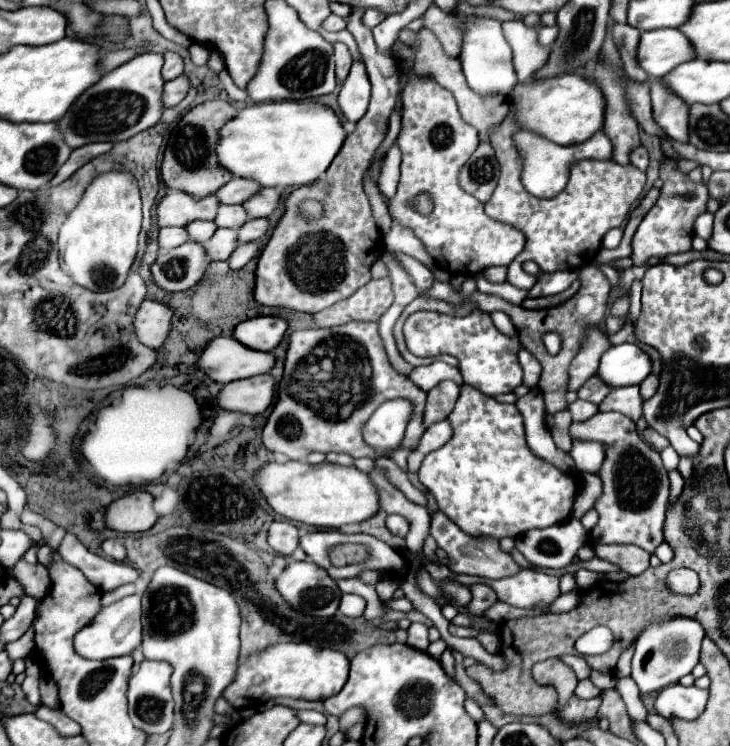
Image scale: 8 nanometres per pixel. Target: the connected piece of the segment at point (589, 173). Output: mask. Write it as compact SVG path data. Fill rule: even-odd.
M508 114L506 120L492 132L492 148L496 150L496 158L500 162L500 180L484 208L490 218L504 220L526 234L524 250L508 266L508 282L516 288L530 290L536 282L536 276L526 274L522 264L532 260L542 272L578 270L580 266L588 266L594 260L594 246L596 252L600 252L602 236L624 222L630 206L642 194L646 174L632 164L620 166L614 160L582 160L572 166L568 186L558 196L546 200L530 196L520 182L522 162L514 160L514 154L518 152L512 144L512 134L516 130L516 122Z

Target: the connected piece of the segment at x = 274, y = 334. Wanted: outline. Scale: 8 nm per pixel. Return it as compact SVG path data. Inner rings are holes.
M258 316L240 322L234 328L232 336L240 340L240 344L244 344L246 348L270 352L282 340L284 332L286 332L286 320L276 316Z

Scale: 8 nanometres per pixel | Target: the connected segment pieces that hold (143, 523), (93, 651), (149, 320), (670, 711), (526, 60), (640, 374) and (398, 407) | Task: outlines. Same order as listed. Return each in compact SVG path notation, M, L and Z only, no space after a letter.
M144 490L114 500L104 514L104 524L116 532L146 532L156 522L152 496Z
M140 594L126 596L106 608L92 620L92 624L84 626L74 636L74 648L80 656L90 660L106 660L114 656L132 654L142 644L142 624L140 624Z
M144 300L136 312L134 328L138 340L148 348L160 348L170 332L172 310L156 300Z
M672 684L664 688L656 698L656 712L664 718L682 718L696 720L706 708L706 690L696 686L680 686Z
M504 22L504 36L514 52L514 68L518 82L530 80L548 62L550 46L538 42L538 30L524 22Z
M636 344L610 346L598 366L598 376L612 388L640 384L650 374L650 358Z
M388 400L384 402L364 426L364 442L384 456L400 446L404 440L406 424L412 414L412 404L408 400Z

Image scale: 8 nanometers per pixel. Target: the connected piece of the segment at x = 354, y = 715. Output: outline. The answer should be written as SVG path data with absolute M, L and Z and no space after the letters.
M352 708L352 710L348 710L348 712L340 718L340 728L344 730L344 728L348 728L350 724L356 724L356 722L362 724L366 722L366 712L364 712L362 708Z

